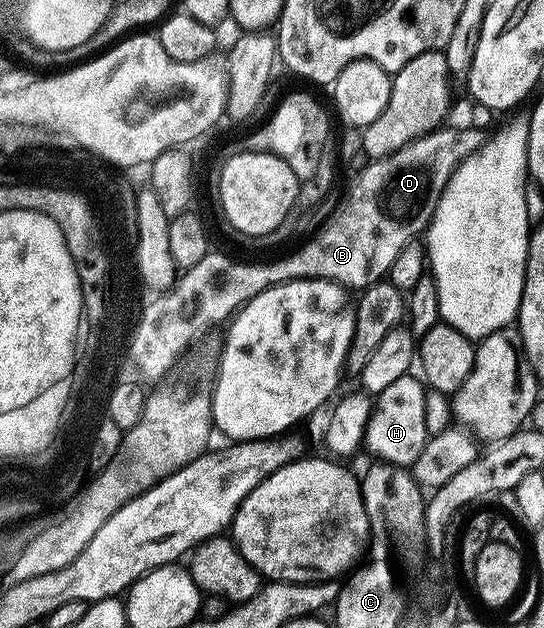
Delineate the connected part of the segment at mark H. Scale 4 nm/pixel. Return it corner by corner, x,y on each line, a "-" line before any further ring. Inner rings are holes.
408,375
389,383
385,391
378,394
367,420
365,449
383,463
400,467
410,466
429,436
425,427
425,385
418,376
-
416,377
416,378
415,378

